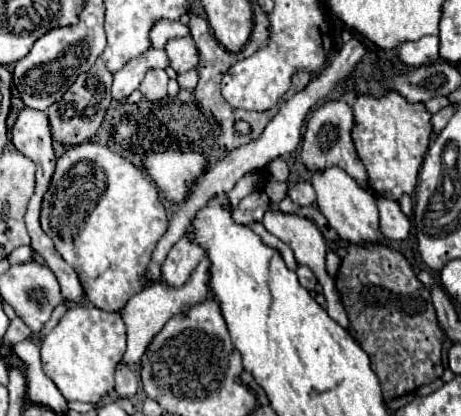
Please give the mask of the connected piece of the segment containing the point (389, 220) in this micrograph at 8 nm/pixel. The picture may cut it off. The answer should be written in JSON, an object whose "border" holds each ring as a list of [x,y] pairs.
{"border":[[[387,197],[387,199],[379,199],[377,207],[379,207],[383,235],[391,241],[403,241],[409,235],[411,223],[407,215],[403,215],[403,211],[399,209],[399,203]]]}

